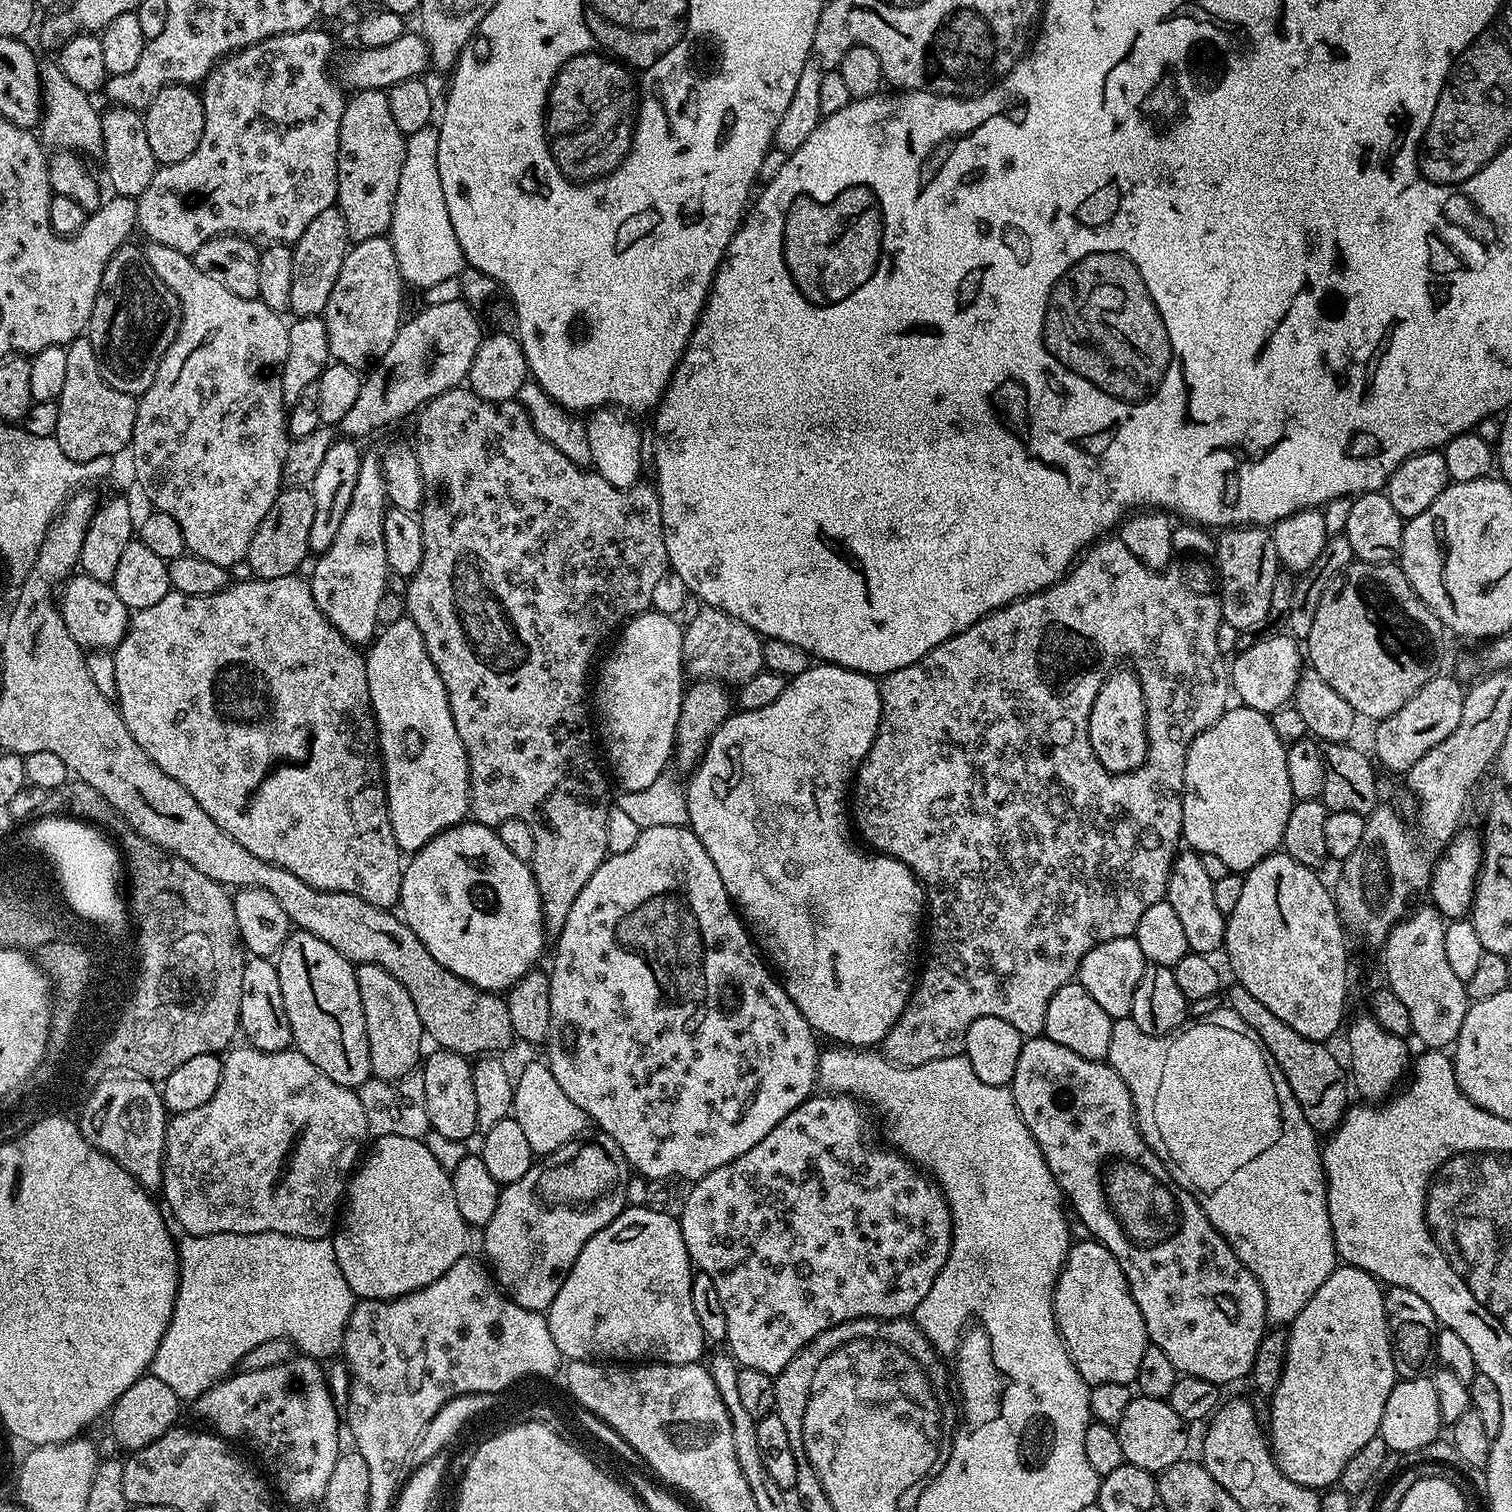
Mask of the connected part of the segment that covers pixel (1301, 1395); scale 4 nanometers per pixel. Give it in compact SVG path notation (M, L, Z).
M1337 1266L1286 1328L1280 1379L1270 1393L1268 1424L1266 1420L1277 1471L1303 1488L1324 1490L1335 1485L1346 1462L1379 1433L1386 1398L1397 1383L1381 1281L1361 1268Z

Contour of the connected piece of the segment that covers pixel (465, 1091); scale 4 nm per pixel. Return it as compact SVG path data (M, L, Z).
M456 1052L427 1053L422 1064L425 1078L426 1110L431 1131L445 1135L446 1138L471 1141L472 1135L477 1135L478 1101L474 1098L474 1078L472 1064Z

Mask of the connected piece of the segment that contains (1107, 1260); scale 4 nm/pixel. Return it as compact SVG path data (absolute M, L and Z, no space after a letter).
M1084 1238L1084 1241L1073 1243L1064 1260L1064 1269L1056 1280L1056 1289L1052 1295L1052 1313L1056 1319L1056 1328L1064 1340L1066 1350L1078 1370L1078 1374L1089 1384L1105 1384L1118 1382L1131 1385L1138 1374L1138 1365L1142 1362L1142 1354L1150 1346L1146 1322L1142 1318L1142 1310L1138 1310L1138 1302L1134 1302L1128 1279L1120 1268L1120 1263L1106 1250L1106 1246L1097 1240Z

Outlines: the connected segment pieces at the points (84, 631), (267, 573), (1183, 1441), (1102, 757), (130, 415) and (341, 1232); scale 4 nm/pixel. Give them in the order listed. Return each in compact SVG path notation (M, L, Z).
M76 574L63 585L62 591L58 596L58 607L66 630L85 650L115 650L120 647L125 637L130 631L130 610L118 598L118 594L113 590L111 583L101 580L92 580L83 574Z
M311 491L286 492L283 493L274 514L269 514L264 519L248 547L246 564L252 567L251 575L261 580L273 580L299 573L300 563L310 556L308 539L314 526L316 503Z
M1139 1394L1133 1395L1132 1401L1126 1406L1126 1414L1122 1414L1120 1423L1115 1425L1125 1461L1153 1474L1162 1473L1185 1459L1188 1432L1184 1428L1187 1428L1185 1421L1174 1414L1167 1400L1146 1398Z
M1113 671L1104 681L1100 693L1092 707L1088 719L1088 737L1102 766L1107 772L1134 772L1144 764L1148 756L1148 735L1146 734L1146 714L1144 713L1144 695L1140 680L1135 671Z
M77 338L67 345L66 379L59 398L58 430L55 438L66 458L91 462L103 456L115 458L132 442L137 401L125 392L114 390L102 378L94 350L87 338Z
M378 1136L371 1144L362 1163L347 1181L346 1199L342 1204L344 1228L337 1227L331 1241L337 1268L356 1298L394 1300L442 1278L442 1274L446 1274L446 1270L450 1270L450 1266L454 1266L454 1262L465 1255L470 1228L465 1224L462 1214L458 1214L458 1206L454 1203L450 1172L438 1164L423 1139Z

